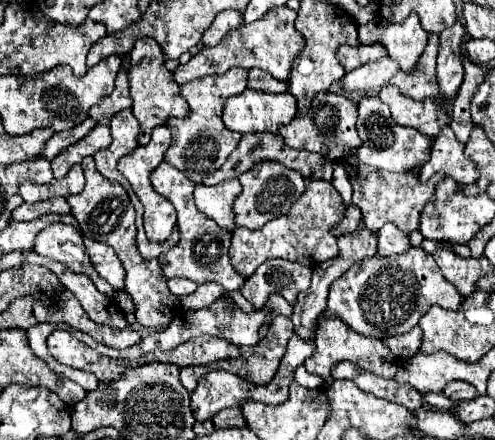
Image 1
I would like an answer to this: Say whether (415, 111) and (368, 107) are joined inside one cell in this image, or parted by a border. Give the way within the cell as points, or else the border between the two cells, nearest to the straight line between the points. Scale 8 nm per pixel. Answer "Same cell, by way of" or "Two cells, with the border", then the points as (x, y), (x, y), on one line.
Two cells, with the border (376, 94), (384, 104), (387, 104), (396, 124), (415, 128), (418, 132), (430, 137)

